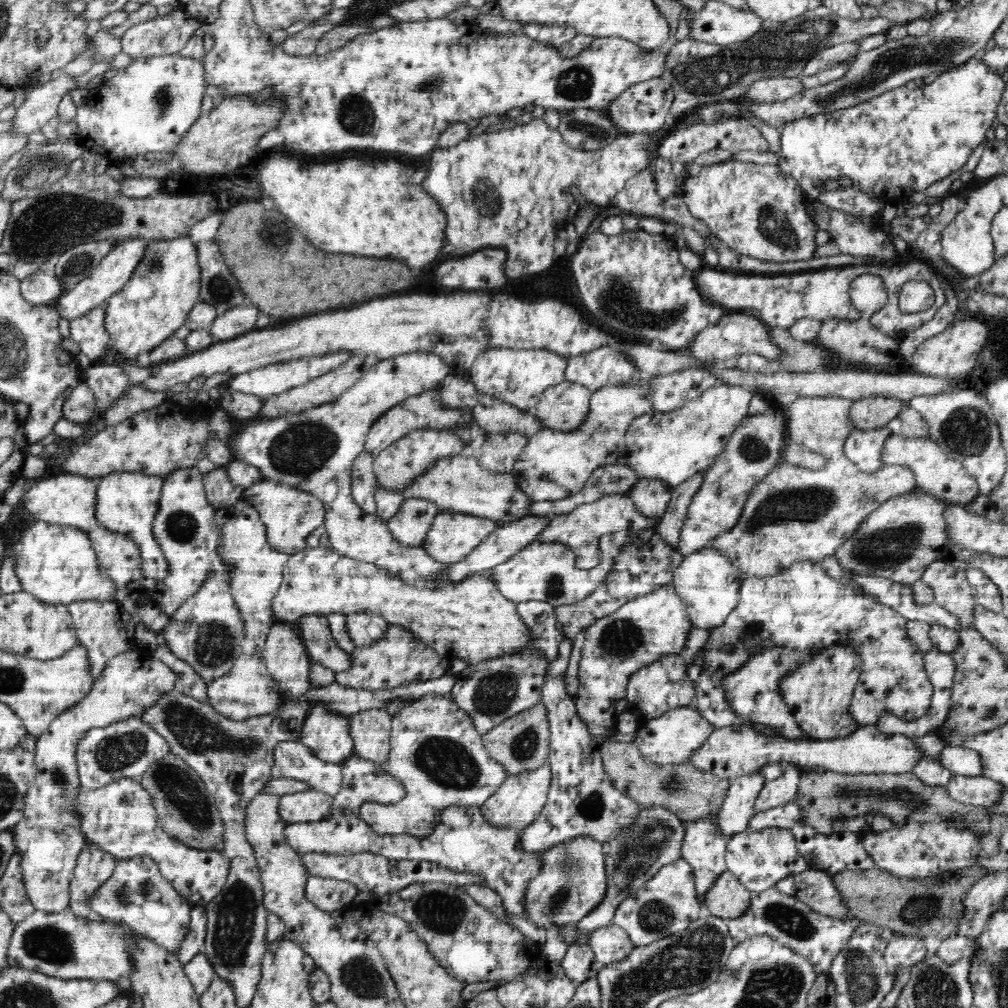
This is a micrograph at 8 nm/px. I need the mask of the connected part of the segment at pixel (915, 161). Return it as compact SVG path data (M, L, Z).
M972 57L959 67L940 74L932 84L916 89L900 86L850 108L792 120L780 130L781 150L776 153L778 167L796 179L808 198L816 199L826 180L848 176L861 191L877 195L884 201L905 201L912 193L923 192L934 182L958 172L968 162L968 156L992 126L1006 87L1005 74L993 72L982 59Z

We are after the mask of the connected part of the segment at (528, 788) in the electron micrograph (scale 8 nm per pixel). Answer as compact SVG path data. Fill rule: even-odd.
M544 765L538 770L522 772L522 774L507 775L502 786L480 807L485 819L496 828L513 828L522 832L530 826L544 808L551 785L551 768Z

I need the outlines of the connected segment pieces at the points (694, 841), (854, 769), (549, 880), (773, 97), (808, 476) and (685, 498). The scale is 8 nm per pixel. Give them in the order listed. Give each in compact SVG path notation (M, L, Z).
M714 810L708 818L686 822L682 840L681 857L693 868L698 903L705 909L705 895L718 876L727 870L725 852L728 840L717 831L713 822L719 810Z
M877 724L866 725L858 728L856 732L852 732L850 736L844 738L834 738L834 740L820 739L798 739L788 740L780 734L778 736L767 736L748 728L747 726L724 726L724 728L716 728L706 739L706 742L697 748L690 756L688 762L692 763L698 770L702 772L713 773L724 779L738 778L738 776L750 776L756 773L760 767L771 762L794 763L803 771L807 770L824 770L834 771L842 774L902 774L913 772L914 765L923 757L923 752L917 749L915 741L906 735L898 733L884 733L878 729Z
M578 835L551 846L547 851L544 850L539 873L526 885L527 920L551 934L556 932L558 927L578 923L584 916L600 906L604 902L607 889L605 853L605 844L596 841L590 835Z
M798 76L763 78L763 80L754 82L744 97L748 100L758 103L782 102L792 98L800 93L805 87L799 80Z
M843 455L831 458L818 470L781 461L769 472L769 476L754 488L744 506L744 512L738 518L738 524L732 530L714 538L708 548L727 556L742 578L774 576L792 564L802 561L819 564L824 558L835 556L840 545L844 544L860 523L883 502L918 488L914 473L904 465L883 465L872 473L860 471L854 462Z
M705 470L698 473L683 484L673 488L670 502L660 518L658 531L661 539L676 551L679 551L680 532L682 532L682 526L684 526L684 520L688 514L688 506L706 478Z

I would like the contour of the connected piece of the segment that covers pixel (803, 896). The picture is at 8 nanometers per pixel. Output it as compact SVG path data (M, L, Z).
M807 871L782 878L775 889L786 896L794 896L806 904L812 911L831 916L837 920L848 919L848 909L833 885L832 877L824 871Z

